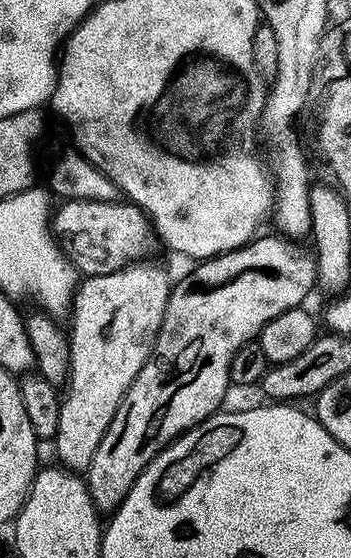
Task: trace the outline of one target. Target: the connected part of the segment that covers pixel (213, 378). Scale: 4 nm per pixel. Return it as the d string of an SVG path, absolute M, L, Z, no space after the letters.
M282 236L262 237L255 237L237 250L199 261L195 265L198 267L187 278L173 283L150 358L120 400L104 438L96 448L96 456L92 456L92 464L84 471L86 487L90 489L94 506L99 512L117 510L142 470L163 448L184 431L219 413L221 406L218 405L225 400L226 389L232 386L232 356L236 356L244 344L255 341L268 320L280 316L280 312L299 309L305 303L302 301L309 296L310 289L315 289L314 256L309 249L301 250L297 241Z

